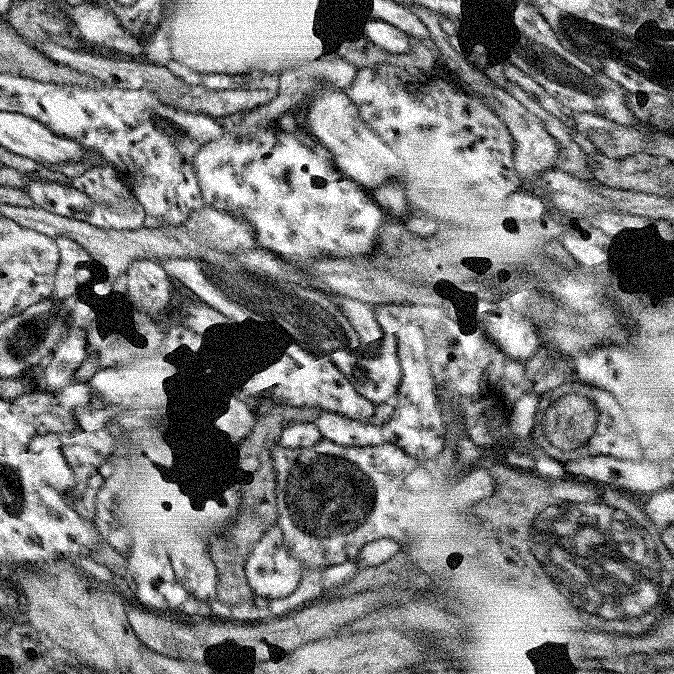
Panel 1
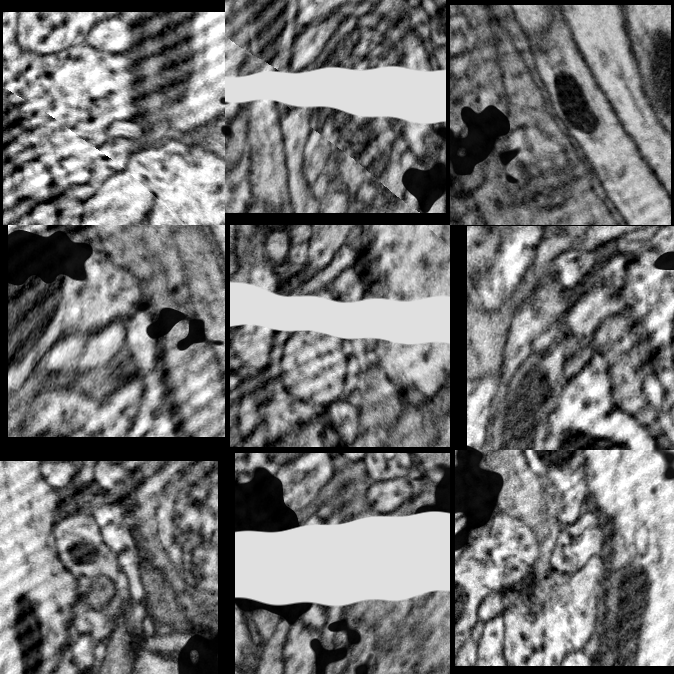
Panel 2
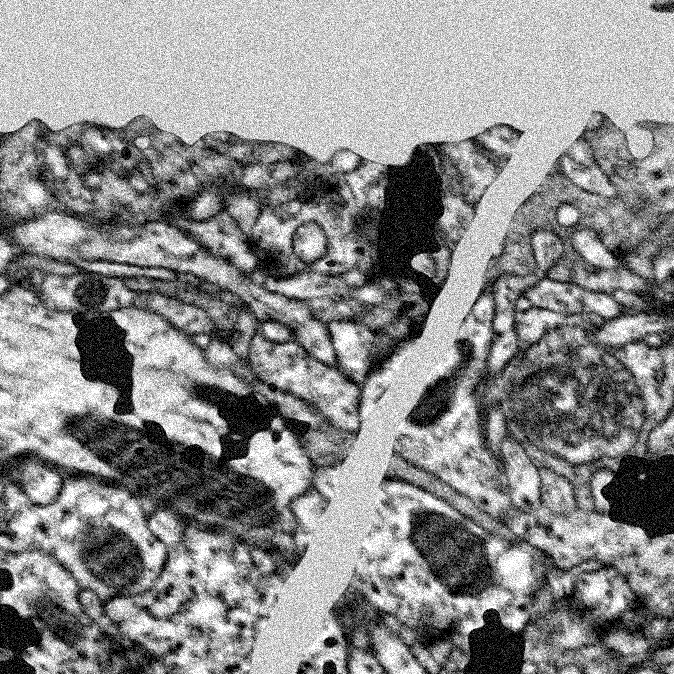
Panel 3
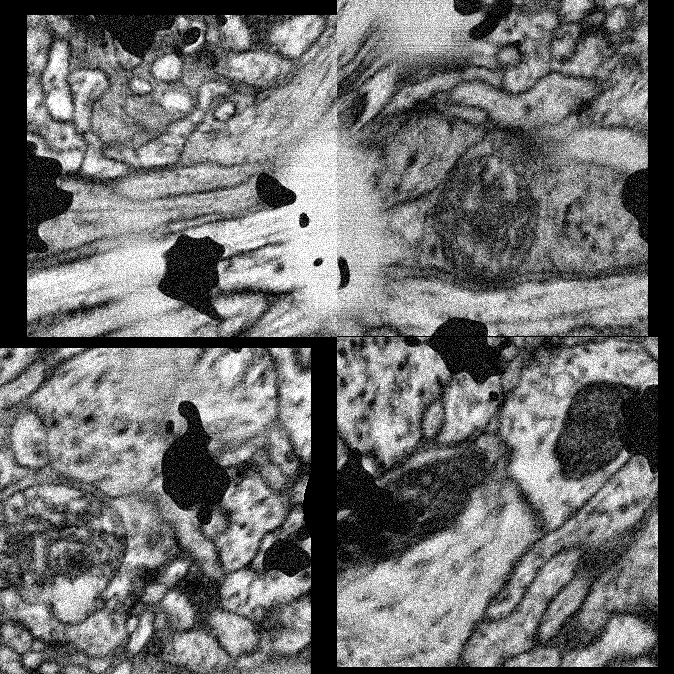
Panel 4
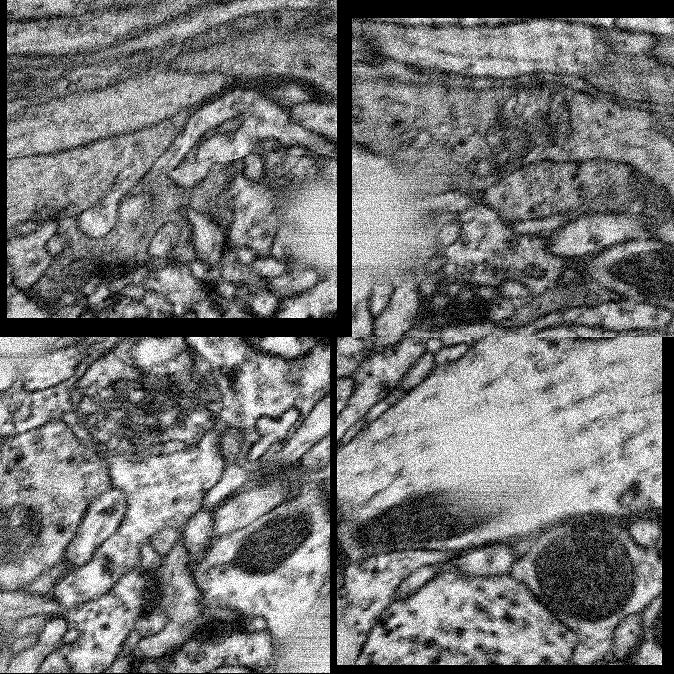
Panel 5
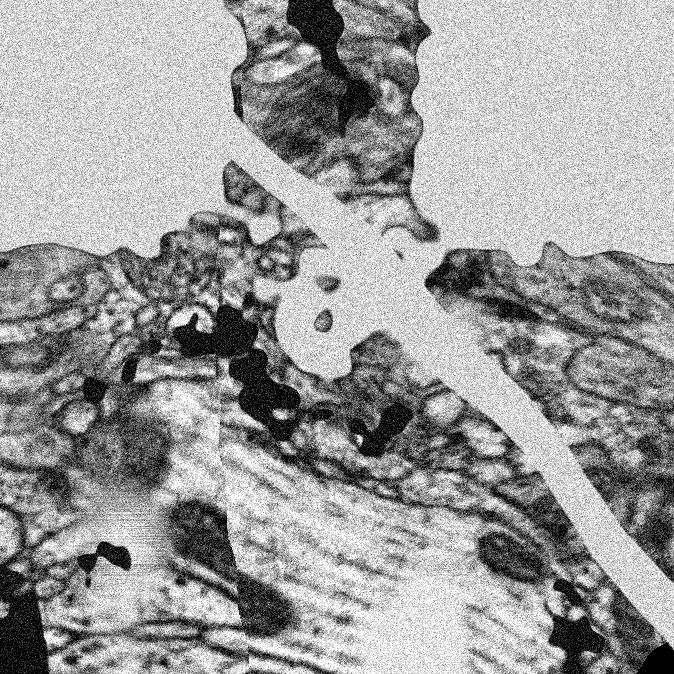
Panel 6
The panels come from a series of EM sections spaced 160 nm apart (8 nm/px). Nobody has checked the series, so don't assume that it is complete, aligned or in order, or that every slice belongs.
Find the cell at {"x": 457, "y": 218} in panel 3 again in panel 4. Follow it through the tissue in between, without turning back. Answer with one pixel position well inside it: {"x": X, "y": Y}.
{"x": 83, "y": 85}

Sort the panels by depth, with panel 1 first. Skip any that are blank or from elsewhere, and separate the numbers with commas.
1, 2, 3, 4, 5, 6

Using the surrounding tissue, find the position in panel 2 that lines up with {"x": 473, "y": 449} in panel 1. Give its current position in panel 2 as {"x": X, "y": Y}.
{"x": 151, "y": 670}

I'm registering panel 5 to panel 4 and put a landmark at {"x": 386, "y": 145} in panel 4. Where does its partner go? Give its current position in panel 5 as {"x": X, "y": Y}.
{"x": 567, "y": 215}

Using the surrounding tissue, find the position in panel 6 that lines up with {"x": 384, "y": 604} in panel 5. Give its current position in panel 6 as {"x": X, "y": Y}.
{"x": 166, "y": 618}

